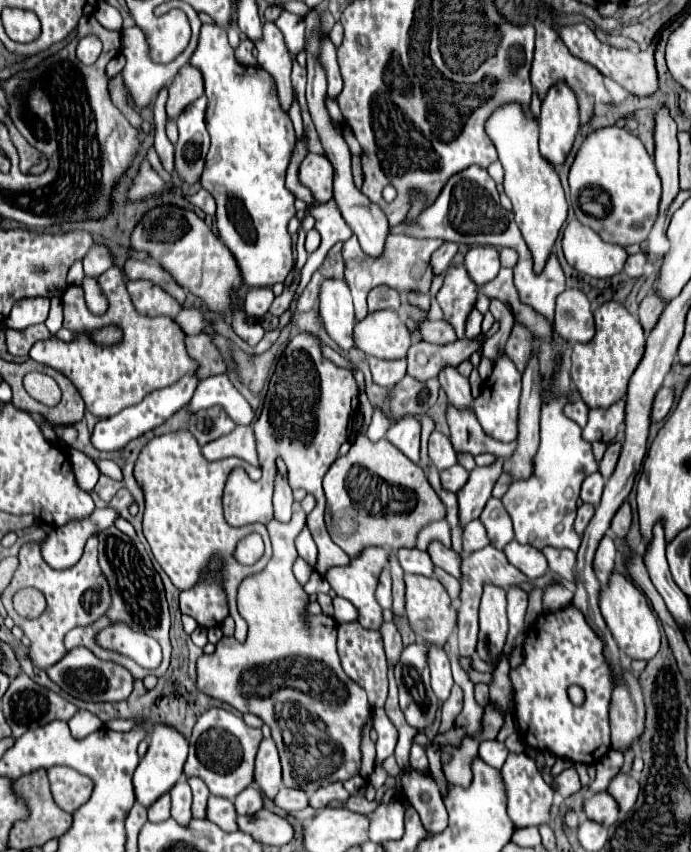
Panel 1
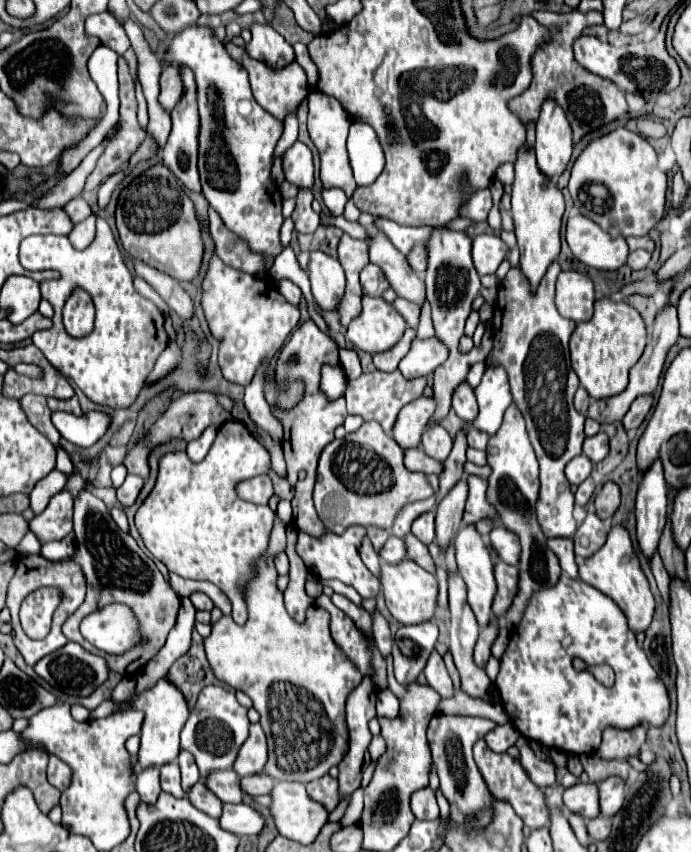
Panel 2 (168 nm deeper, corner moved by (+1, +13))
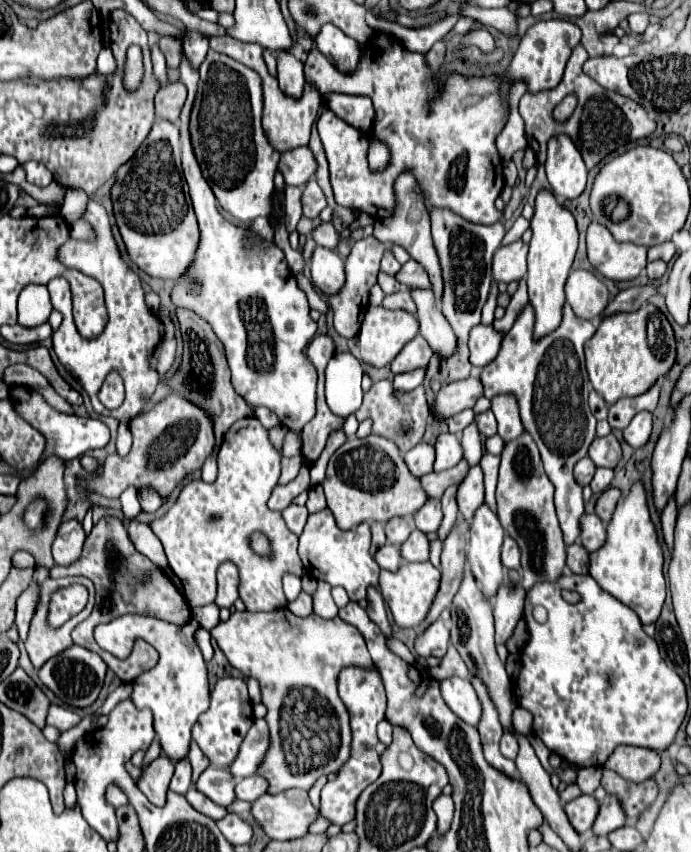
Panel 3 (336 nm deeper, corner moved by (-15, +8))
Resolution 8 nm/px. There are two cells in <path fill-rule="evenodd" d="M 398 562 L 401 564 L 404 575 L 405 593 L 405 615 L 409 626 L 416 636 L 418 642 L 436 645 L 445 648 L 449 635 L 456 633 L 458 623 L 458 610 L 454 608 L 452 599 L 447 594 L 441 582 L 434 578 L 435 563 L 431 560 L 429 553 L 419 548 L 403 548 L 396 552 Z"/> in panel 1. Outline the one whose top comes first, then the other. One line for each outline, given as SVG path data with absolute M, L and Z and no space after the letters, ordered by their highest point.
M403 548L396 552L398 562L404 573L434 577L435 563L431 560L429 553L419 548Z
M406 573L404 580L406 586L405 615L416 640L424 644L436 645L442 648L447 647L445 643L447 643L451 633L455 635L458 623L458 610L454 608L447 590L434 577Z

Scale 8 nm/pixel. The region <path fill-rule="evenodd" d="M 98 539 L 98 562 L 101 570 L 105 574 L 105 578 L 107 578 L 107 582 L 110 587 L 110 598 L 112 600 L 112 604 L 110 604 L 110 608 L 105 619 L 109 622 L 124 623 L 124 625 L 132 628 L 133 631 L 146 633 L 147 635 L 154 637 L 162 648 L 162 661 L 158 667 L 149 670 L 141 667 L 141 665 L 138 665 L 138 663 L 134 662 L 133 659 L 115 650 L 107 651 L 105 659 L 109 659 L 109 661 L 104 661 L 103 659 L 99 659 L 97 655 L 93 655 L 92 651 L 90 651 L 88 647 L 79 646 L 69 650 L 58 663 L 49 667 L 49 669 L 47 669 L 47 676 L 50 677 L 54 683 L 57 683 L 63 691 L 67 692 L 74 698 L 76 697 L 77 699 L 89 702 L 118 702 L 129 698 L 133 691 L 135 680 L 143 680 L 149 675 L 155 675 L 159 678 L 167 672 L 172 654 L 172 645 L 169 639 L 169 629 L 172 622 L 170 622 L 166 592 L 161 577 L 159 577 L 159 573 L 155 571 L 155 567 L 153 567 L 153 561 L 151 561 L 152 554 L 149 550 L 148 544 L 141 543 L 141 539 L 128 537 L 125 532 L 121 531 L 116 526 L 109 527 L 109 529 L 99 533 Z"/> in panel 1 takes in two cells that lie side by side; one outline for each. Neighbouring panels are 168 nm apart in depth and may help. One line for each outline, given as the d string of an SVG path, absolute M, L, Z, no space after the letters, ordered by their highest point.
M116 526L109 527L109 529L99 533L98 539L98 562L105 578L107 578L112 600L105 619L109 622L124 623L133 631L146 633L154 637L162 648L162 661L158 667L152 670L141 667L133 659L115 650L107 651L105 659L114 661L114 663L128 669L135 680L143 680L149 675L155 675L159 678L167 672L170 665L172 645L169 639L169 629L172 622L170 622L166 592L159 573L153 567L149 546L146 543L141 543L141 539L128 537L125 532Z
M88 647L69 650L62 659L47 669L47 676L70 696L89 702L118 702L131 695L135 679L128 669L114 661L104 661L93 655Z

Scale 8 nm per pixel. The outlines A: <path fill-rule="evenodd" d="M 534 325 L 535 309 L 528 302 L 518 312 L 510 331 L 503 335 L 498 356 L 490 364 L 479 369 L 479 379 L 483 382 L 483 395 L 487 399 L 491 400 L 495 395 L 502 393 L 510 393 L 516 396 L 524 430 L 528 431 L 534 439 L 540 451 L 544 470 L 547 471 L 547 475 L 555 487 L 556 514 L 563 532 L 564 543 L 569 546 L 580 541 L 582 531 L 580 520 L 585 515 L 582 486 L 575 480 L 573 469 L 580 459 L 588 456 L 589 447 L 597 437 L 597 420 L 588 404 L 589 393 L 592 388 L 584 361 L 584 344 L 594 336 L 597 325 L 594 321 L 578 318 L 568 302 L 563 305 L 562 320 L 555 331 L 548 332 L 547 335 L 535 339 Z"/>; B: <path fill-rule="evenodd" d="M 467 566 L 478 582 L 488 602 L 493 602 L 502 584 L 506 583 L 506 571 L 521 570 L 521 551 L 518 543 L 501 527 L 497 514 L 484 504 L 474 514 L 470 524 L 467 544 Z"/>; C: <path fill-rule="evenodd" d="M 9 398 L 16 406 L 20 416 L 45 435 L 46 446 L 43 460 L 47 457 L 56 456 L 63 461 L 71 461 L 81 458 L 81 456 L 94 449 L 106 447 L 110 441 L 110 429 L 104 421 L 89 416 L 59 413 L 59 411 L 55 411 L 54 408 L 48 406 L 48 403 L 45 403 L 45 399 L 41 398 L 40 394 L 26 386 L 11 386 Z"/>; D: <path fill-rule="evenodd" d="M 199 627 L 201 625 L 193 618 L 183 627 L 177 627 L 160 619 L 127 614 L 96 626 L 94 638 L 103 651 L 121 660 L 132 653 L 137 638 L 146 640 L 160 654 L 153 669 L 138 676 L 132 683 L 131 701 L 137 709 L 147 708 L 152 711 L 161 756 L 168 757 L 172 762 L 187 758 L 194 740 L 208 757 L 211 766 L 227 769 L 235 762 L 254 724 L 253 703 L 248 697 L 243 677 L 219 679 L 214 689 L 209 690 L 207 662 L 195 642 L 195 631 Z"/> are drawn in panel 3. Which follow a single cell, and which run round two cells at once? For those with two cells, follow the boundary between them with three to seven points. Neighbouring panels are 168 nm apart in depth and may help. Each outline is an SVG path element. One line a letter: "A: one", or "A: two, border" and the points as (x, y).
A: one
B: two, border (506, 533), (503, 536), (500, 548), (500, 561), (506, 570)
C: one
D: two, border (210, 691), (207, 709), (191, 728), (190, 736), (193, 739)

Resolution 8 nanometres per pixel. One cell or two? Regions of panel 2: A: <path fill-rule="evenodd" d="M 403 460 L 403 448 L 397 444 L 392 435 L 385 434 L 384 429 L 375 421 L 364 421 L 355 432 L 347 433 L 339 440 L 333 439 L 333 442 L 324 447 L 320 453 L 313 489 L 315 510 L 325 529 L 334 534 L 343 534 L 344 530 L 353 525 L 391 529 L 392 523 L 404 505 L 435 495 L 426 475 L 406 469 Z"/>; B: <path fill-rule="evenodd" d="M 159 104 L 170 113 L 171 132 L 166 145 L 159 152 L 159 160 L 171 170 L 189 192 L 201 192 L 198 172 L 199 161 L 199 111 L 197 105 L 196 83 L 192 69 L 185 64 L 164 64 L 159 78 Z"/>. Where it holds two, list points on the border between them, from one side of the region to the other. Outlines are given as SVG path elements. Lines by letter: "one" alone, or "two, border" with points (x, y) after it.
A: one
B: two, border (176, 64), (182, 90), (181, 96), (170, 112)

